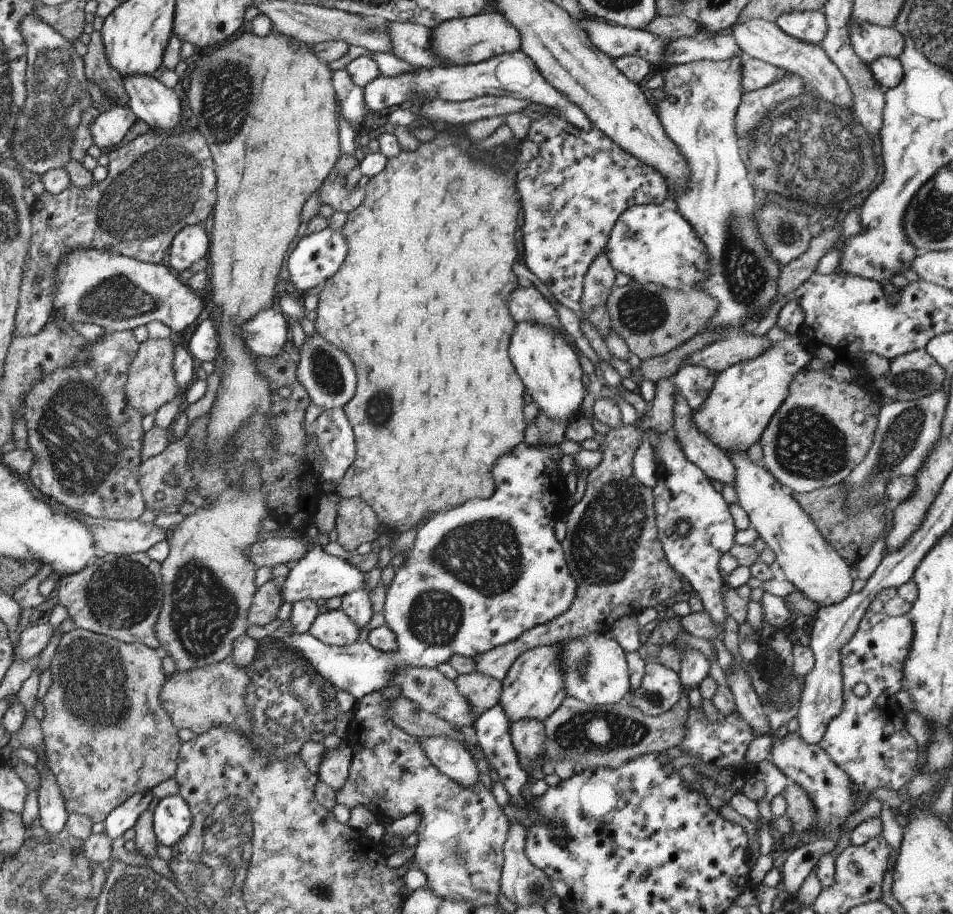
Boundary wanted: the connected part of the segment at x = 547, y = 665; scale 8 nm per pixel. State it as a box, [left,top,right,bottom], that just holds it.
[499,644,567,724]

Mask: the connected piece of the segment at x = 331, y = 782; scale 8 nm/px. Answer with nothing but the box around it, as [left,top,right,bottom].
[317,740,353,792]

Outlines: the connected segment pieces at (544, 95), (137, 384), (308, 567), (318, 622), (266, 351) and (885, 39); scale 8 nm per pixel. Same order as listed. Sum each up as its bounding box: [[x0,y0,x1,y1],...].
[[363,50,594,132],[123,337,181,417],[281,544,365,605],[309,608,360,647],[240,306,291,358],[848,20,904,65]]

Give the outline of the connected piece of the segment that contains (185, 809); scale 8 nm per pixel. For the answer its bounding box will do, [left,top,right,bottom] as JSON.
[152,795,193,848]

